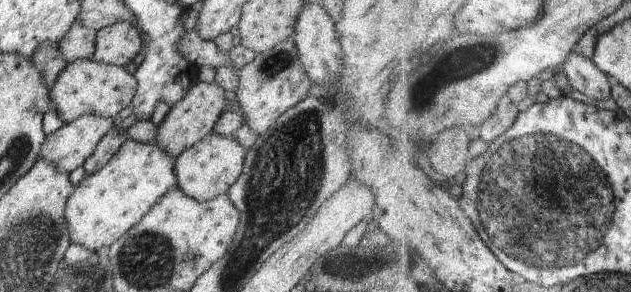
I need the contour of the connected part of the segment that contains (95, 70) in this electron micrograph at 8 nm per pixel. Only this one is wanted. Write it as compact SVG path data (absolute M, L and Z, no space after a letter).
M80 59L66 64L49 92L50 105L65 123L82 115L97 114L101 118L119 119L119 113L131 105L138 88L135 76L123 67L107 65L92 59Z

